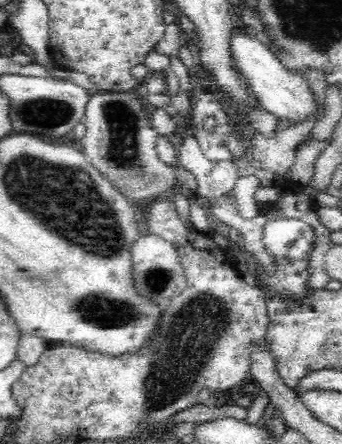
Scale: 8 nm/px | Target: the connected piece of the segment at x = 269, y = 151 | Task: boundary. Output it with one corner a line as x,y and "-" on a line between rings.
312,117
310,121
304,121
304,124
288,125
273,138
264,138
258,134
256,146
261,155
265,155
265,165
276,174
286,173
300,141
310,133
317,119
318,117

